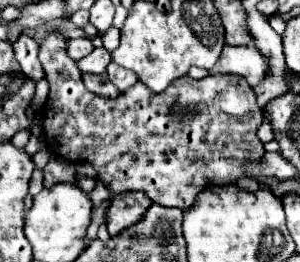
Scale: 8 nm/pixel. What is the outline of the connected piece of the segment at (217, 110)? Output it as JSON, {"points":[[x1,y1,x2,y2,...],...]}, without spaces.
{"points":[[52,33,40,45,40,63,46,79,50,81,50,95,42,111,42,127,46,135,46,147,50,153,68,161,88,161,94,165,98,179,106,189,114,193,144,191,154,203,188,209,196,195,206,185,236,183,242,173,242,161,262,159,264,145,256,137,258,127,264,121,264,113,256,103,256,95,246,79,234,75,208,75,200,81,182,75,172,81,162,93,150,93,146,85,136,83,116,99,106,99,90,93,82,85,76,61,66,57,66,41]]}

